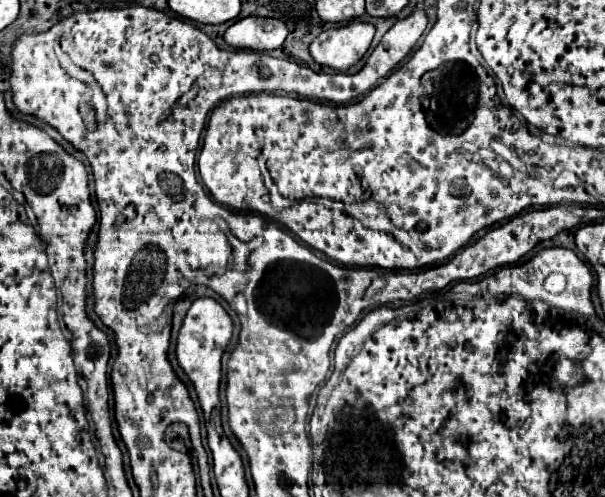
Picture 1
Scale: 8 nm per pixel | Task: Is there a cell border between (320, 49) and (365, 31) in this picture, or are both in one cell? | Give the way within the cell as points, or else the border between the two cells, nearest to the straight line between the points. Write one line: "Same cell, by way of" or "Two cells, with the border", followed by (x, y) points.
Same cell, by way of (343, 50)

